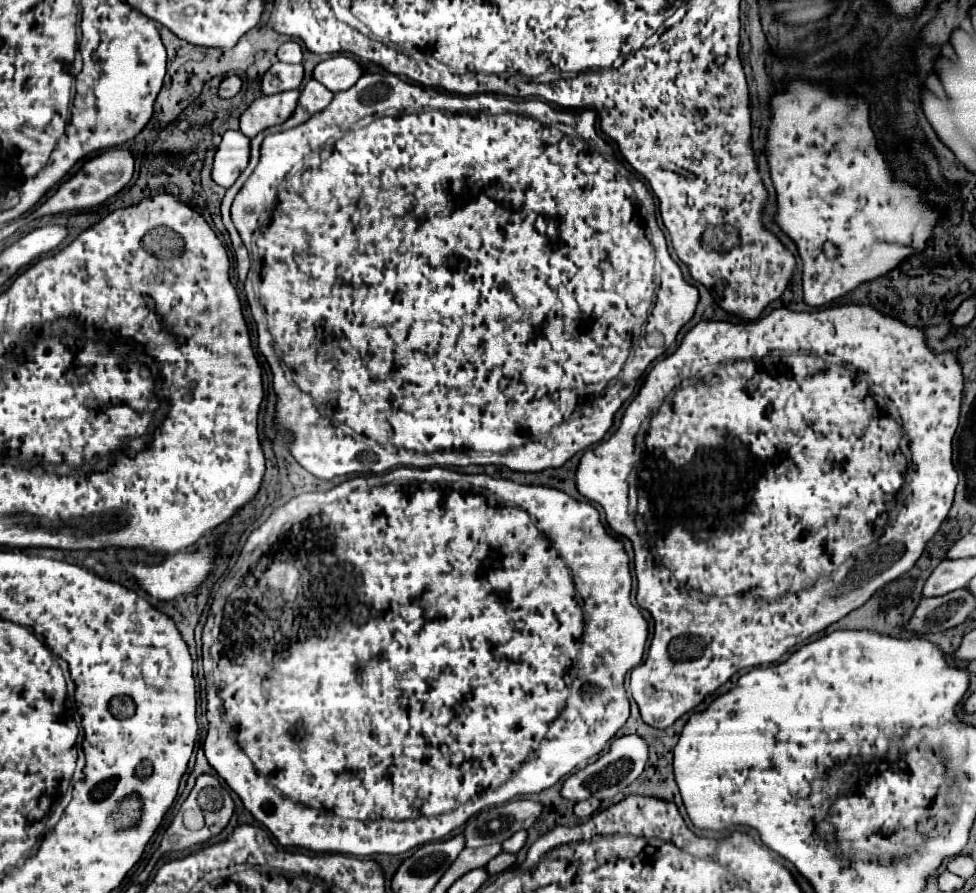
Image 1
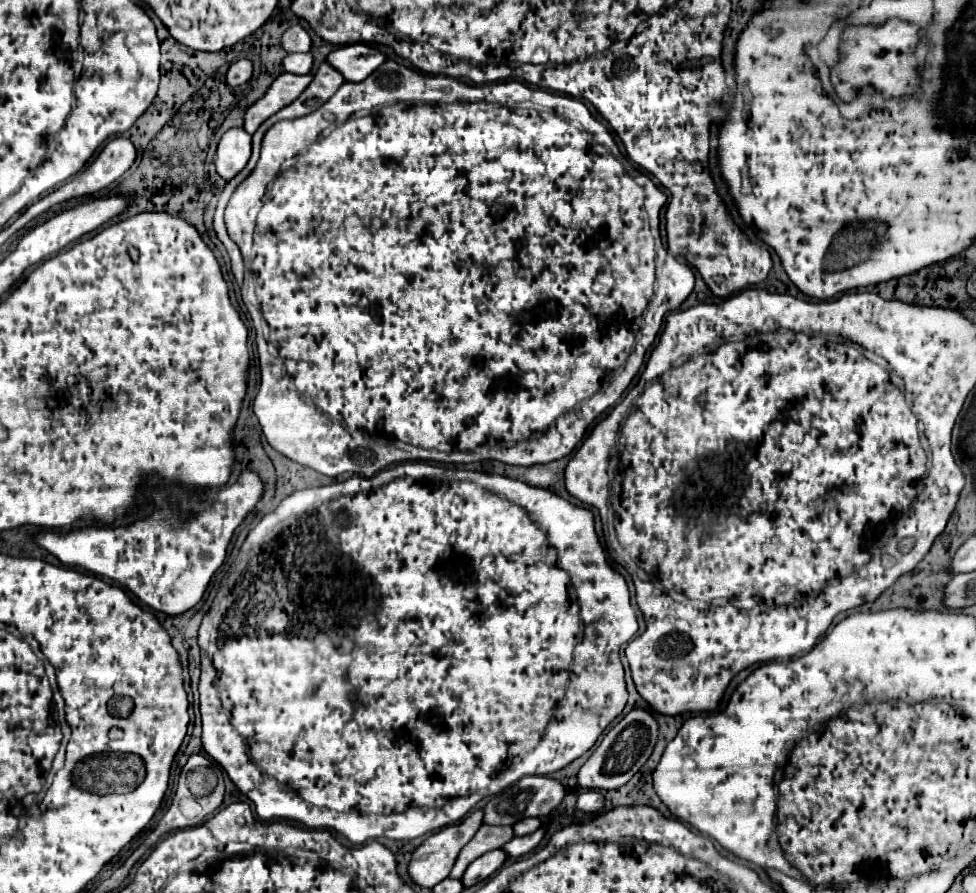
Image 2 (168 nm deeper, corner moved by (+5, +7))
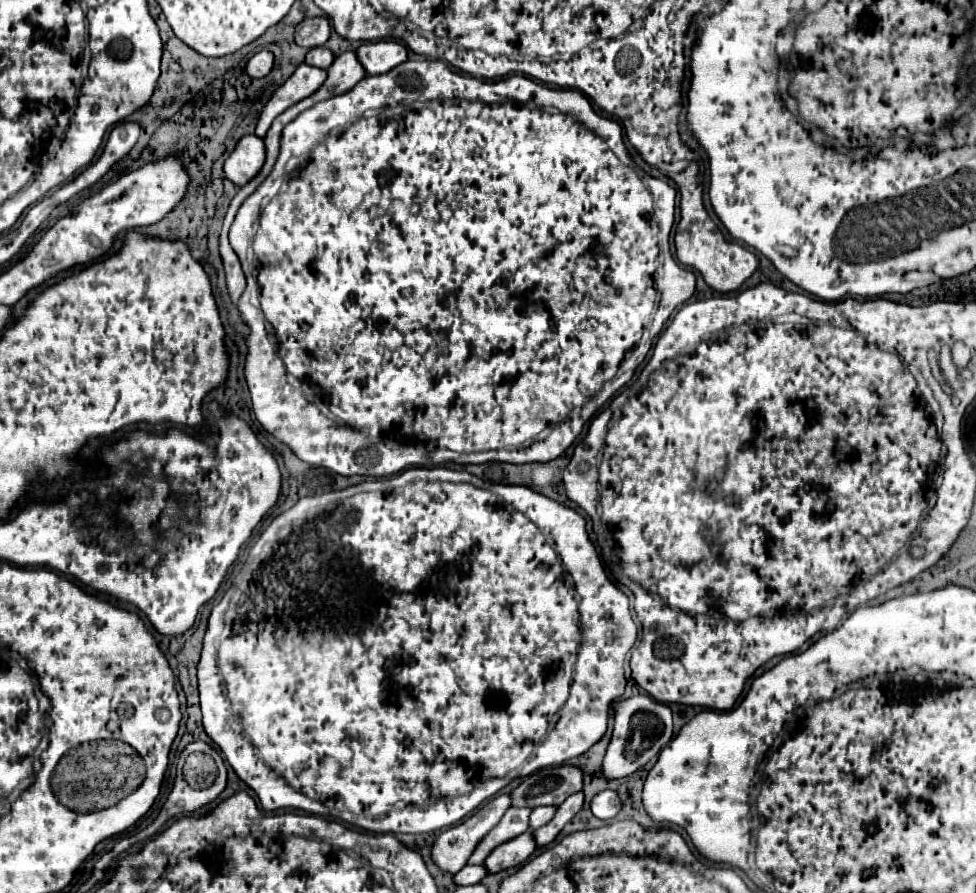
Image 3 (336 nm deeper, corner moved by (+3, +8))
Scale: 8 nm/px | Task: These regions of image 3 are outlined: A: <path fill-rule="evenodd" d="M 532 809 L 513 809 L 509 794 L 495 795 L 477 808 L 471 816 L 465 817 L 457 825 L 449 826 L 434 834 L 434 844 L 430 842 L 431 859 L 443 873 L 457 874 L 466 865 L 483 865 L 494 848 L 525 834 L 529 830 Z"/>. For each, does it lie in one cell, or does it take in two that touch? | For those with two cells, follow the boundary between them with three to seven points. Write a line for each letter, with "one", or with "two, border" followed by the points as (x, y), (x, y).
A: two, border (511, 807), (475, 846), (466, 862), (467, 864)

